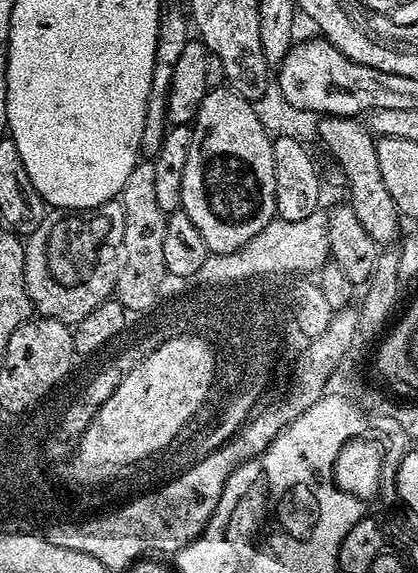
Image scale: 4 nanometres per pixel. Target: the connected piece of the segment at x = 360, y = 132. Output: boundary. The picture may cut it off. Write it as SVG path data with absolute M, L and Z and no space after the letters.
M327 115L316 120L317 135L321 138L323 146L329 150L329 155L335 162L341 166L341 171L345 174L345 179L349 182L349 199L348 206L355 209L355 217L359 217L359 221L363 225L363 229L371 235L374 241L379 245L389 245L393 238L396 240L397 235L397 219L399 220L399 212L395 201L391 197L391 193L387 193L387 185L383 185L383 175L379 173L379 157L377 156L377 139L368 126L361 124L356 118L347 115Z

